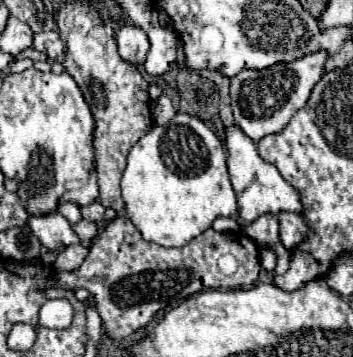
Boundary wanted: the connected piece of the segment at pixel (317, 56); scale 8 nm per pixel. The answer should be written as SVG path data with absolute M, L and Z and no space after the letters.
M316 51L304 55L290 63L276 63L262 71L244 69L236 77L232 77L230 95L232 95L232 111L238 127L252 139L258 141L264 135L282 131L290 117L302 109L310 97L310 91L324 75L324 61L328 59L328 51Z

